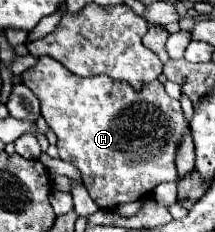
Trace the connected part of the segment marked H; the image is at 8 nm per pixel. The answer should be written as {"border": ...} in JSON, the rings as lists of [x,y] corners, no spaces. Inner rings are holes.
{"border":[[[42,56],[34,68],[22,74],[22,82],[38,96],[42,116],[58,138],[60,158],[80,170],[82,182],[100,208],[116,208],[124,202],[136,202],[150,194],[158,184],[178,180],[174,160],[184,134],[190,130],[190,124],[182,114],[180,102],[170,98],[164,90],[164,84],[158,80],[152,80],[140,90],[134,90],[132,84],[112,80],[108,76],[80,78],[54,58]]]}

